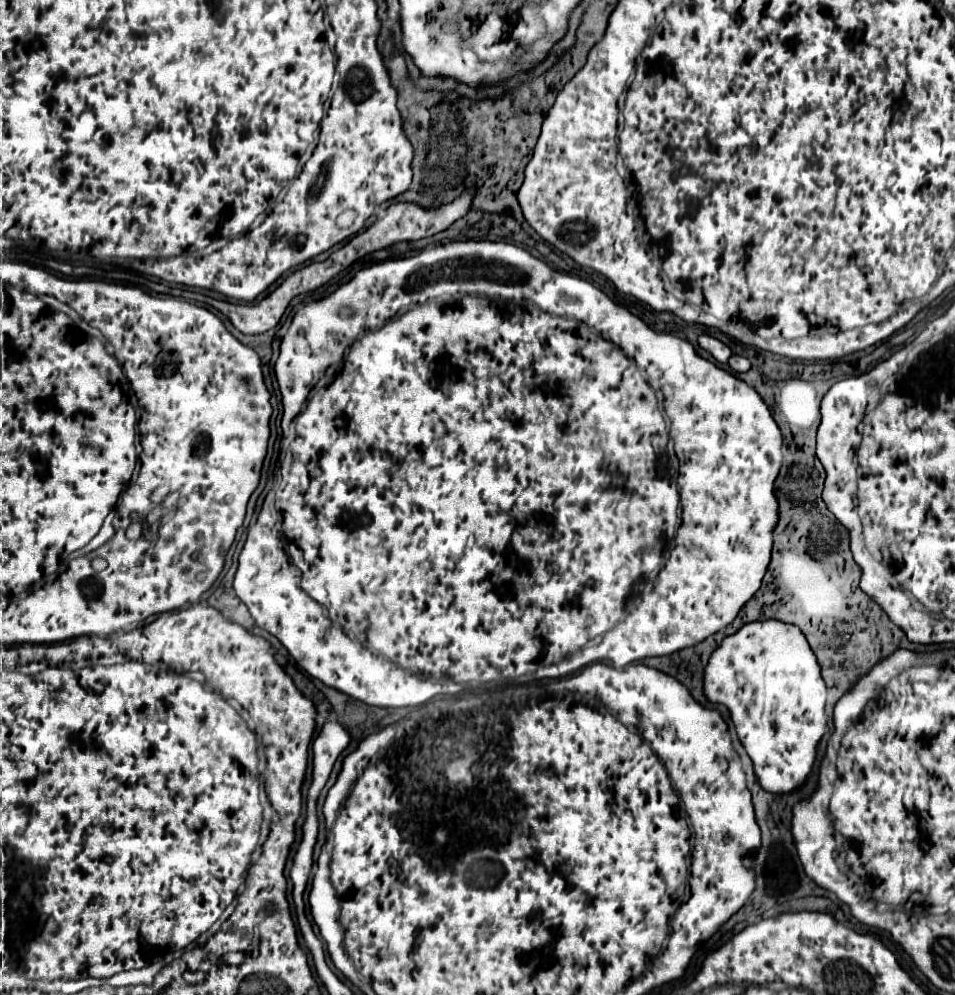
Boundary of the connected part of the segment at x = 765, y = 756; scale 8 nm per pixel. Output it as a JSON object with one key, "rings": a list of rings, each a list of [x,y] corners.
{"rings":[[[774,619],[746,623],[734,635],[728,635],[712,653],[704,671],[704,693],[710,701],[730,709],[736,733],[746,753],[754,761],[754,771],[760,785],[770,793],[790,793],[804,783],[812,771],[816,745],[826,731],[826,685],[820,677],[818,661],[796,625]]]}

